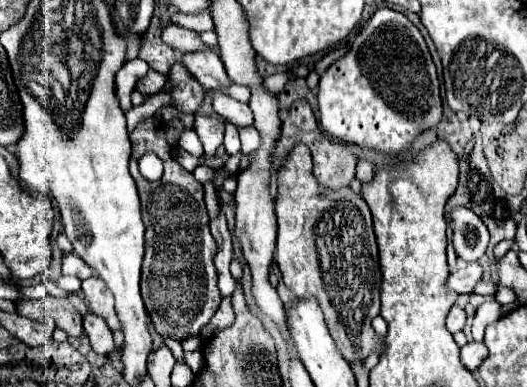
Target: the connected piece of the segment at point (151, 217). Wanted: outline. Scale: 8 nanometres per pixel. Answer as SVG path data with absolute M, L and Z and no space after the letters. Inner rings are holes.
M155 116L137 124L137 128L129 134L129 170L139 188L141 214L147 226L141 296L155 330L161 336L183 340L187 336L197 336L219 308L221 292L217 286L217 270L213 266L217 242L209 232L209 212L203 200L203 184L199 184L191 172L173 160L165 128L165 122ZM145 152L155 152L165 164L165 174L157 182L149 182L139 174L137 162Z

